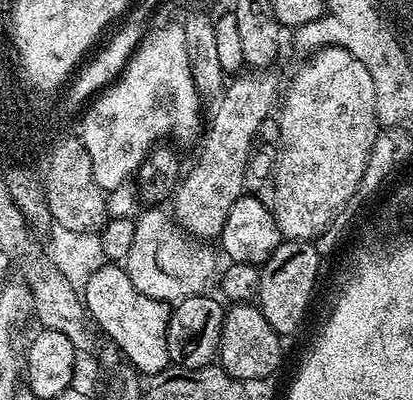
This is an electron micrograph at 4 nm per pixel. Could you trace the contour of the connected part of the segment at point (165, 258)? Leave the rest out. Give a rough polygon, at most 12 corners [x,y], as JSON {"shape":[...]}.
{"shape":[[171,213],[135,215],[126,273],[138,292],[175,304],[201,293],[217,251]]}

